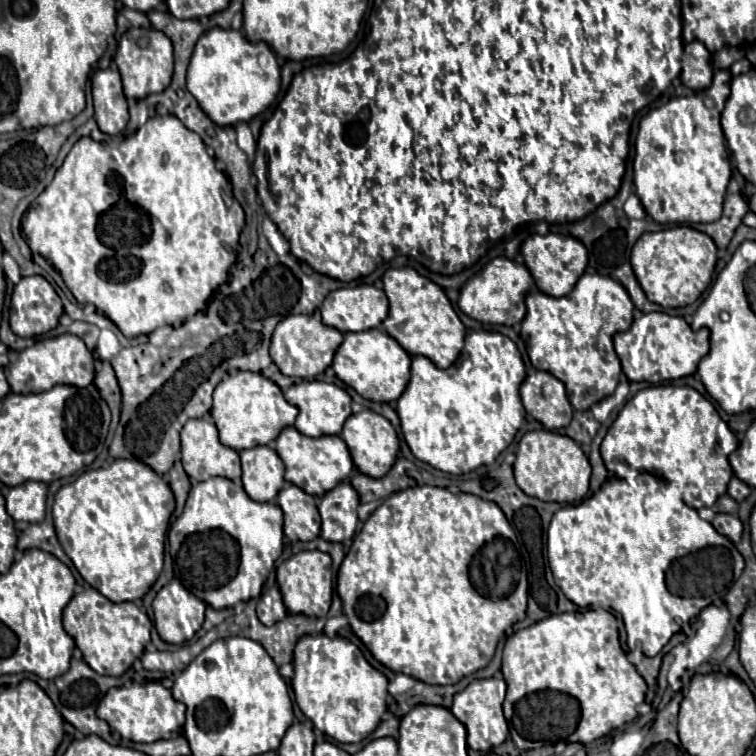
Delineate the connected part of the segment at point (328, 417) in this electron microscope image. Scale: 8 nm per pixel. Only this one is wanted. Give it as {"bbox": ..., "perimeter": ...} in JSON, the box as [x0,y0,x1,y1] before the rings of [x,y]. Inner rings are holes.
{"bbox":[285,381,353,437],"perimeter":[[[301,381],[291,385],[285,391],[285,399],[299,407],[299,415],[295,421],[297,431],[309,437],[321,437],[321,435],[339,435],[343,429],[345,419],[353,413],[351,411],[351,397],[345,389],[333,385],[333,383],[323,383],[323,381]]]}

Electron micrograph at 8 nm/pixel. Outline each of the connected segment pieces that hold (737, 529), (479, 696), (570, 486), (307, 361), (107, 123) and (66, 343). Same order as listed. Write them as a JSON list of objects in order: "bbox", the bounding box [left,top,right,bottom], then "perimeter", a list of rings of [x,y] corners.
[{"bbox":[711,513,743,543],"perimeter":[[[717,513],[711,521],[711,525],[715,527],[717,533],[725,535],[729,541],[737,543],[741,539],[741,533],[743,533],[743,525],[741,521],[735,517],[735,515],[727,515],[727,513]]]},{"bbox":[451,679,509,751],"perimeter":[[[475,679],[461,693],[453,697],[451,713],[465,725],[467,729],[467,745],[475,751],[489,751],[491,747],[501,745],[507,739],[509,727],[503,717],[503,697],[505,697],[505,681],[503,679]]]},{"bbox":[513,429,591,503],"perimeter":[[[541,429],[525,433],[517,445],[517,459],[513,463],[513,471],[521,491],[541,501],[579,503],[589,491],[591,465],[587,457],[583,455],[581,447],[573,443],[573,439],[555,431]]]},{"bbox":[271,315,343,379],"perimeter":[[[289,315],[283,321],[279,321],[275,327],[271,339],[271,359],[283,375],[299,377],[299,379],[315,379],[331,365],[333,355],[341,345],[341,341],[343,335],[337,329],[327,327],[315,315]]]},{"bbox":[91,67,129,135],"perimeter":[[[115,67],[95,71],[91,77],[91,95],[99,129],[107,135],[121,133],[127,127],[129,111],[119,71]]]},{"bbox":[7,333,95,395],"perimeter":[[[71,333],[59,335],[55,339],[39,339],[33,347],[27,347],[17,353],[15,361],[7,367],[7,383],[13,393],[29,395],[49,391],[55,385],[73,385],[73,387],[87,387],[93,383],[95,365],[93,355],[85,347],[85,343]]]}]

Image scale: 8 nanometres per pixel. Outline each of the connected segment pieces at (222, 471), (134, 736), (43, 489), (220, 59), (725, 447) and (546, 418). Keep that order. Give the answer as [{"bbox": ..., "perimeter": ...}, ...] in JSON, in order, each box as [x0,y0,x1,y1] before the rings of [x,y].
[{"bbox":[181,419,241,483],"perimeter":[[[189,419],[185,423],[185,427],[181,429],[181,463],[185,467],[185,473],[197,481],[205,481],[215,475],[227,477],[235,483],[239,483],[239,479],[241,479],[239,453],[221,445],[217,427],[205,419]]]},{"bbox":[97,681,185,743],"perimeter":[[[157,681],[133,683],[129,687],[109,689],[105,699],[97,707],[97,715],[109,723],[123,739],[135,743],[153,743],[159,739],[169,739],[185,723],[185,705],[175,701],[171,691]]]},{"bbox":[7,481,47,523],"perimeter":[[[25,481],[23,485],[11,487],[7,493],[7,513],[15,521],[39,523],[45,517],[47,485],[39,481]]]},{"bbox":[187,27,281,127],"perimeter":[[[221,27],[209,29],[207,33],[203,33],[199,37],[191,63],[189,63],[189,69],[187,69],[189,93],[197,99],[201,111],[205,115],[209,115],[209,119],[213,119],[213,123],[217,123],[219,127],[235,127],[241,121],[249,123],[255,115],[263,113],[277,97],[279,83],[281,83],[279,63],[267,43],[249,43],[241,31],[221,29]]]},{"bbox":[601,383,738,509],"perimeter":[[[664,383],[641,389],[631,401],[627,401],[627,405],[621,409],[621,413],[617,415],[617,419],[613,421],[601,443],[601,457],[612,477],[635,481],[639,479],[641,473],[649,475],[656,473],[661,479],[667,479],[669,483],[681,487],[683,501],[689,507],[701,509],[701,507],[713,507],[717,497],[727,491],[727,483],[733,477],[727,455],[734,452],[738,444],[735,433],[719,417],[711,401],[707,401],[693,387]]]},{"bbox":[521,371,573,429],"perimeter":[[[537,371],[521,385],[521,401],[533,419],[547,429],[567,427],[573,417],[573,407],[567,399],[565,387],[547,371]]]}]

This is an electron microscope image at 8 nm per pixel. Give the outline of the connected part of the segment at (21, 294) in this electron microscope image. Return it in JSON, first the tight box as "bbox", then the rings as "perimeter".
{"bbox":[9,277,63,335],"perimeter":[[[23,277],[15,285],[9,313],[9,323],[15,335],[45,335],[57,327],[61,315],[63,303],[45,277]]]}

